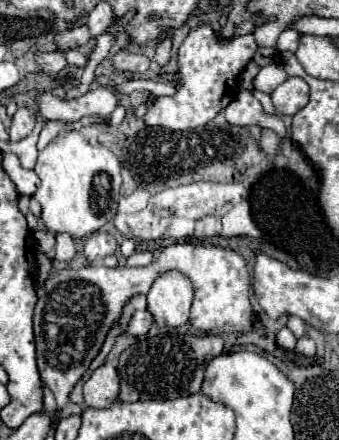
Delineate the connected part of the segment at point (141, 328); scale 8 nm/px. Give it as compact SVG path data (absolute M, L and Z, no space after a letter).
M140 310L132 316L130 320L130 326L128 326L128 332L126 334L132 334L132 336L140 336L140 334L148 334L150 326L154 324L154 318L148 310Z

